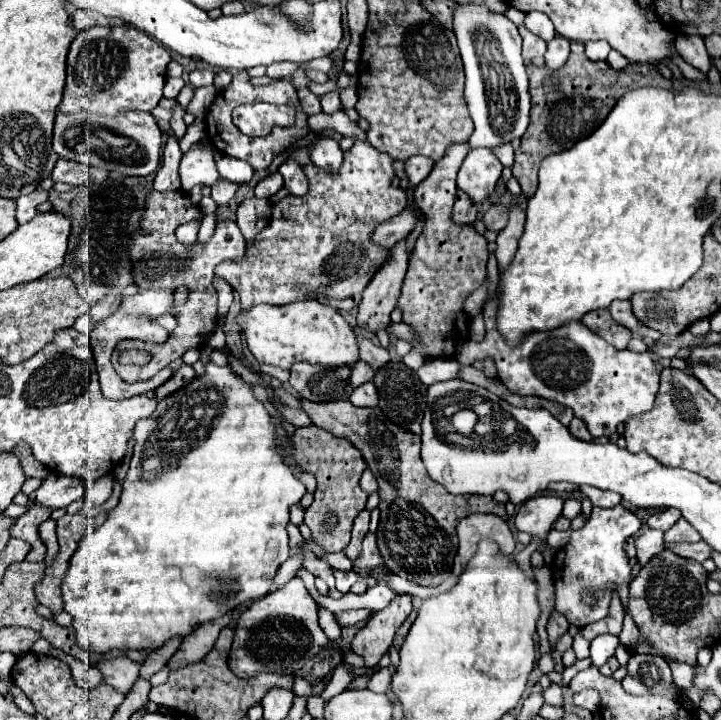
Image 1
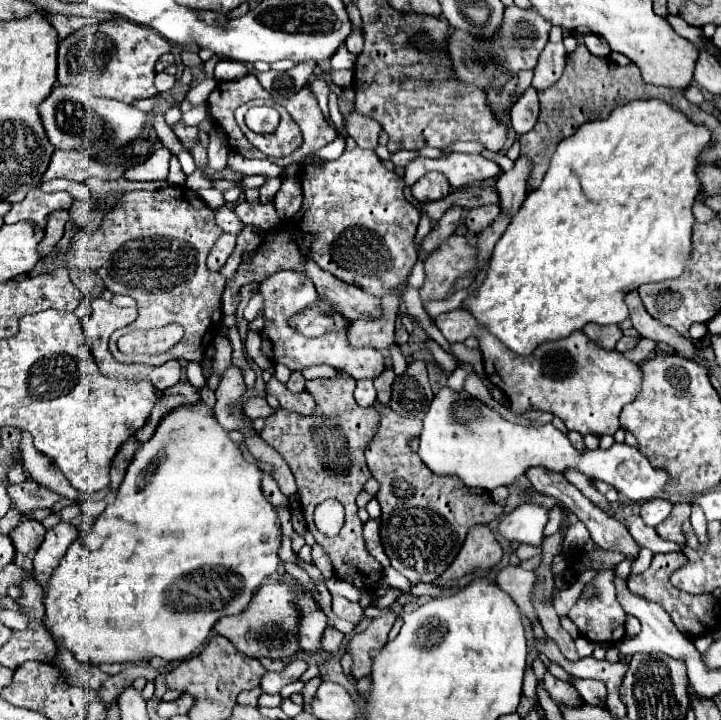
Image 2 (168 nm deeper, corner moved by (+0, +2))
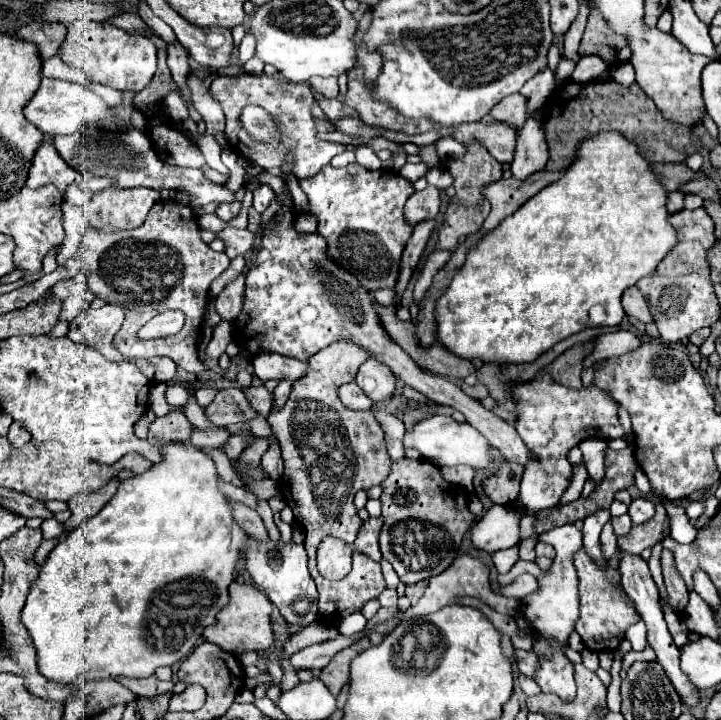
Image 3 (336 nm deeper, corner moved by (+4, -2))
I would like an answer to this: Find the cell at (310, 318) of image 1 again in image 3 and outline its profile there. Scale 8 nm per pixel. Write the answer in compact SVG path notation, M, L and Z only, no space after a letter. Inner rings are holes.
M368 358L358 370L356 382L366 392L366 396L370 396L374 402L384 402L392 396L396 378L386 364L374 358Z

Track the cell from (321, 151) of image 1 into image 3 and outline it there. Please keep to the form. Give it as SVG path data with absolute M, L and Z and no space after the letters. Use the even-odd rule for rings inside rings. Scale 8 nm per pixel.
M252 74L222 76L222 78L216 78L212 82L210 94L220 102L224 111L225 134L228 136L230 146L234 148L234 152L244 156L244 160L248 160L250 164L256 164L256 166L266 170L281 167L286 160L286 156L290 153L290 156L294 156L294 164L292 164L294 170L292 172L296 174L296 178L310 178L310 176L318 174L320 168L326 166L336 154L346 150L344 144L326 142L326 140L316 138L316 122L314 122L314 116L312 116L314 92L308 84L280 82L280 80L270 78L266 74L260 74L260 76L252 76ZM246 104L258 104L264 110L268 110L280 122L282 134L276 140L272 140L270 144L254 144L254 140L250 140L250 136L246 136L246 132L242 132L242 128L238 124L240 110Z

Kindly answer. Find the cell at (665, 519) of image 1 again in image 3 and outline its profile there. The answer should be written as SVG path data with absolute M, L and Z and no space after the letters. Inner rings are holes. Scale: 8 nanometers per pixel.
M636 498L628 506L628 514L630 514L634 524L644 524L644 522L648 522L654 516L654 506L656 504L650 498Z

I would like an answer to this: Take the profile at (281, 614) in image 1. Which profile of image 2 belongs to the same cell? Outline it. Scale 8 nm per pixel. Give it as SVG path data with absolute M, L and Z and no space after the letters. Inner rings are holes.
M264 584L258 588L258 592L252 596L250 604L244 612L236 616L222 616L214 630L228 638L240 652L244 652L250 658L272 658L272 660L284 660L290 662L298 654L298 638L296 638L296 626L300 620L300 610L290 602L290 588L286 584Z

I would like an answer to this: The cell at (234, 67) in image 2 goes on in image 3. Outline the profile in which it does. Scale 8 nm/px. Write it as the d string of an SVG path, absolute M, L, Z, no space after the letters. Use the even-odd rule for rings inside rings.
M244 36L242 44L236 50L236 66L244 68L244 64L254 56L254 38L252 36Z

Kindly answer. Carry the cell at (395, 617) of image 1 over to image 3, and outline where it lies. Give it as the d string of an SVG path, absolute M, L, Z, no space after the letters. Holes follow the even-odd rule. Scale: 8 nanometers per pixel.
M370 632L368 636L360 638L360 640L354 642L352 646L340 650L340 652L332 658L332 662L330 662L326 668L322 668L322 672L318 674L318 678L322 678L322 680L326 682L326 686L330 688L330 692L340 692L342 686L350 682L350 662L352 662L352 658L356 658L356 656L358 656L360 652L364 652L366 648L380 644L382 640L384 640L384 634L380 634L380 632Z

